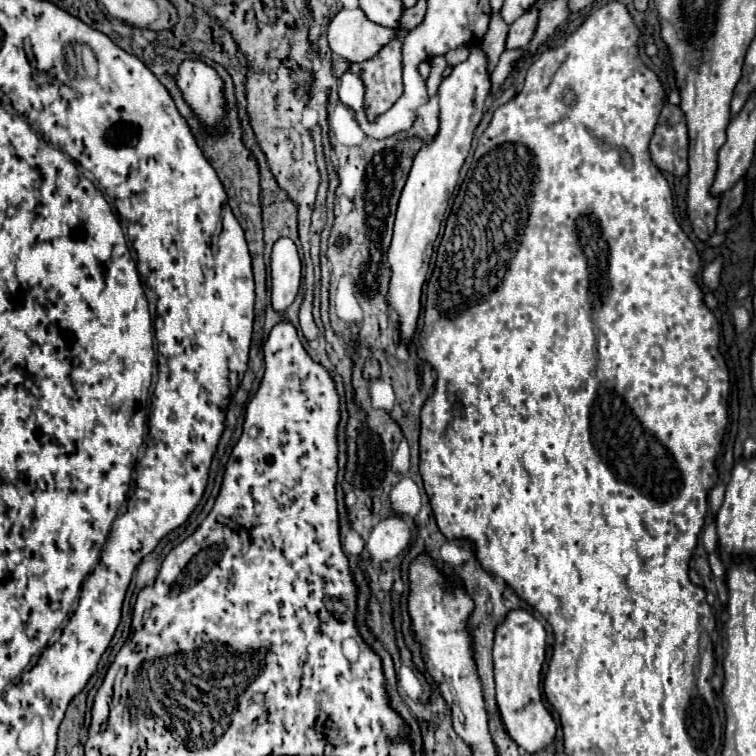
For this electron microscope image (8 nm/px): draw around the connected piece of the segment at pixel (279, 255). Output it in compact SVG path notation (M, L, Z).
M279 238L271 254L271 302L283 314L295 300L301 284L301 258L291 238Z

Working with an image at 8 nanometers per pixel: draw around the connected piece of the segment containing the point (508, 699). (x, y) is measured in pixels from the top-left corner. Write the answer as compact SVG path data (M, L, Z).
M513 610L505 622L495 630L493 662L495 662L495 688L497 704L509 736L529 754L549 746L557 732L557 722L551 710L543 704L541 694L541 668L547 658L547 632L543 624L527 610Z

